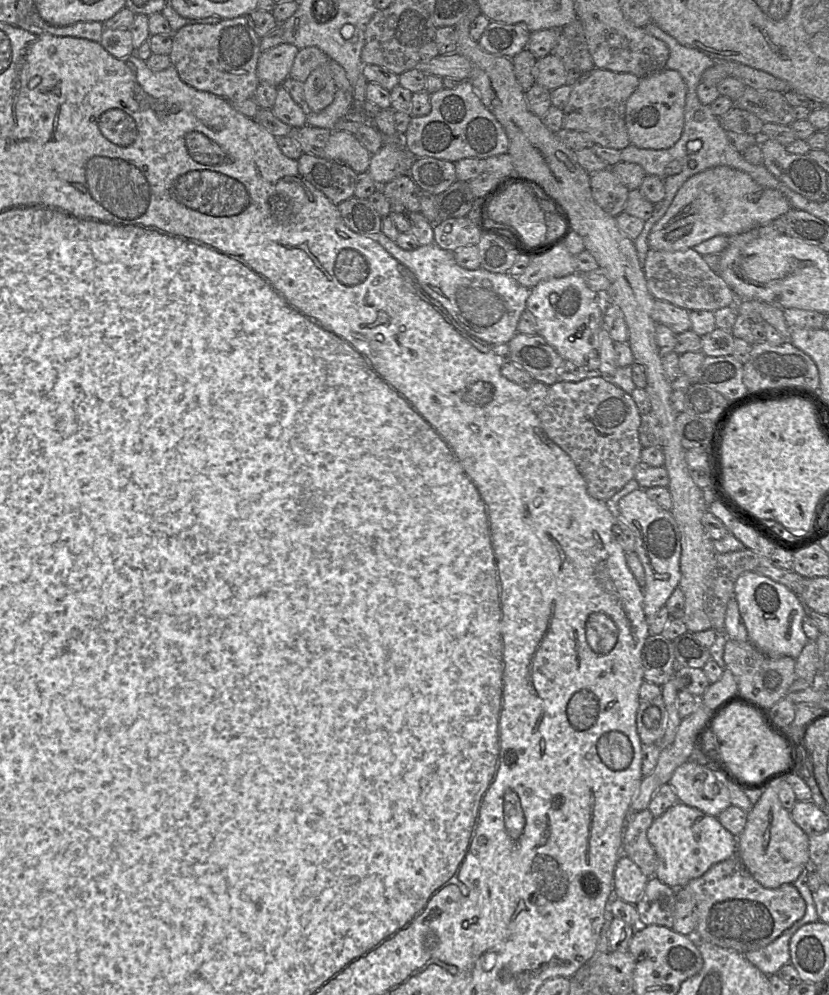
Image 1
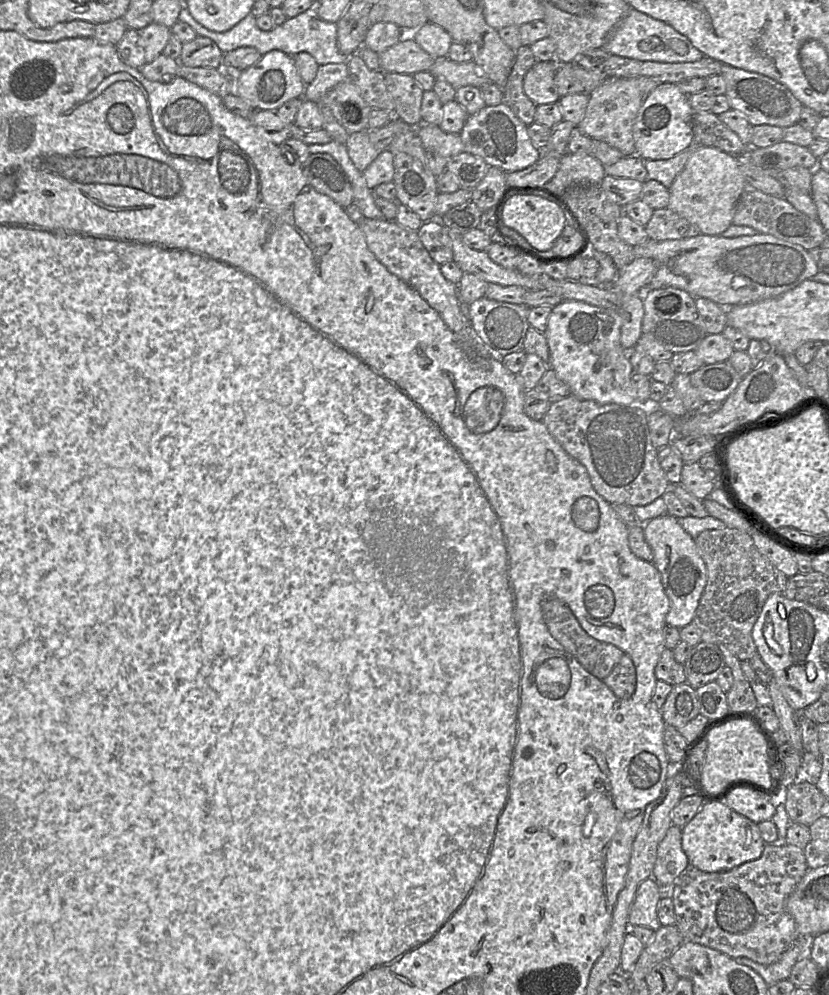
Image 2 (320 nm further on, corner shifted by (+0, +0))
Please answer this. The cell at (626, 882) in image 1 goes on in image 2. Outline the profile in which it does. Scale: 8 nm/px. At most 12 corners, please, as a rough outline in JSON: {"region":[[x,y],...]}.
{"region":[[640,883],[629,913],[629,926],[657,931],[658,883]]}

